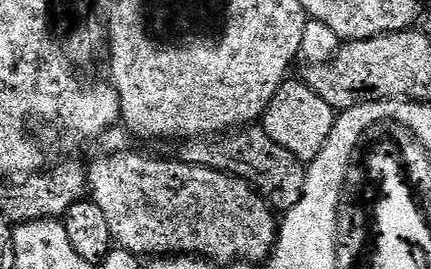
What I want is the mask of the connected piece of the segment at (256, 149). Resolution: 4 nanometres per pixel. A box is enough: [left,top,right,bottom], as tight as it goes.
[180,125,306,212]

